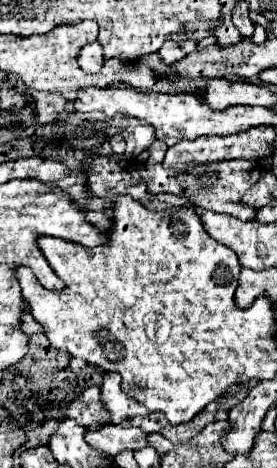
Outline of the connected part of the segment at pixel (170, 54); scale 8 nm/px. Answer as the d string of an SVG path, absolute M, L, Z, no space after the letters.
M166 40L164 42L164 46L162 46L162 50L158 52L160 54L160 58L162 58L162 62L164 64L176 64L178 62L178 58L182 60L182 56L186 56L184 52L182 52L182 48L180 48L180 44L178 42L174 42L174 40Z

